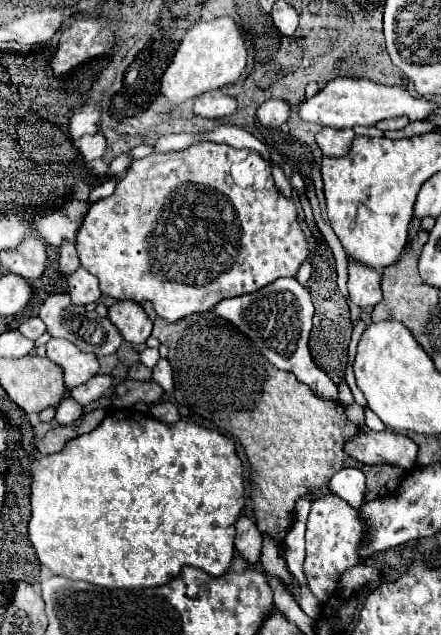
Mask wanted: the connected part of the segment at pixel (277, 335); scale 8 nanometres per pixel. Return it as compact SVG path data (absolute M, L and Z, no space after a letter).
M293 277L275 279L271 285L257 289L255 293L225 299L213 307L213 313L231 321L237 329L241 329L273 363L277 369L291 371L299 377L301 383L309 385L311 391L321 399L337 399L337 385L323 373L311 359L307 341L311 333L313 319L313 303L309 291L295 281Z

